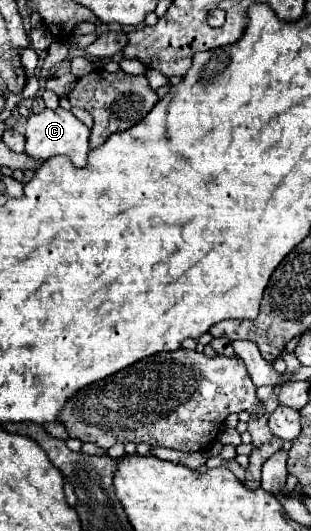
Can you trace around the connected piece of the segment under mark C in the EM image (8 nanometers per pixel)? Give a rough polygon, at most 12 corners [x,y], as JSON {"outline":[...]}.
{"outline":[[61,107],[27,119],[25,153],[83,167],[89,129]]}

